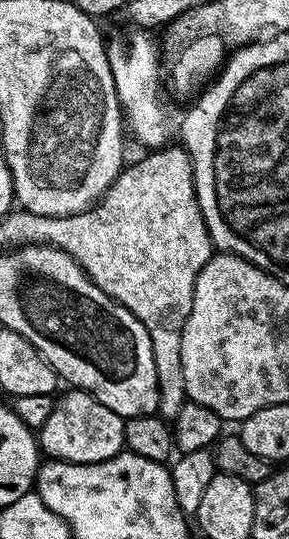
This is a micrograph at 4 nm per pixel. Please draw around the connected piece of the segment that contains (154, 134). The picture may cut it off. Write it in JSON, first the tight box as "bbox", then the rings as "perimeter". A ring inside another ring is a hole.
{"bbox":[106,27,168,147],"perimeter":[[[138,27],[130,30],[132,33],[119,33],[115,38],[106,42],[107,58],[109,59],[109,67],[113,71],[113,83],[115,90],[119,96],[119,104],[121,112],[125,118],[126,124],[129,126],[129,133],[136,137],[143,145],[151,145],[147,147],[163,147],[168,144],[167,141],[167,125],[163,122],[163,101],[159,98],[159,87],[157,85],[157,77],[159,75],[159,53],[161,57],[161,49],[155,46],[155,41],[151,38],[150,32],[144,31]]]}

